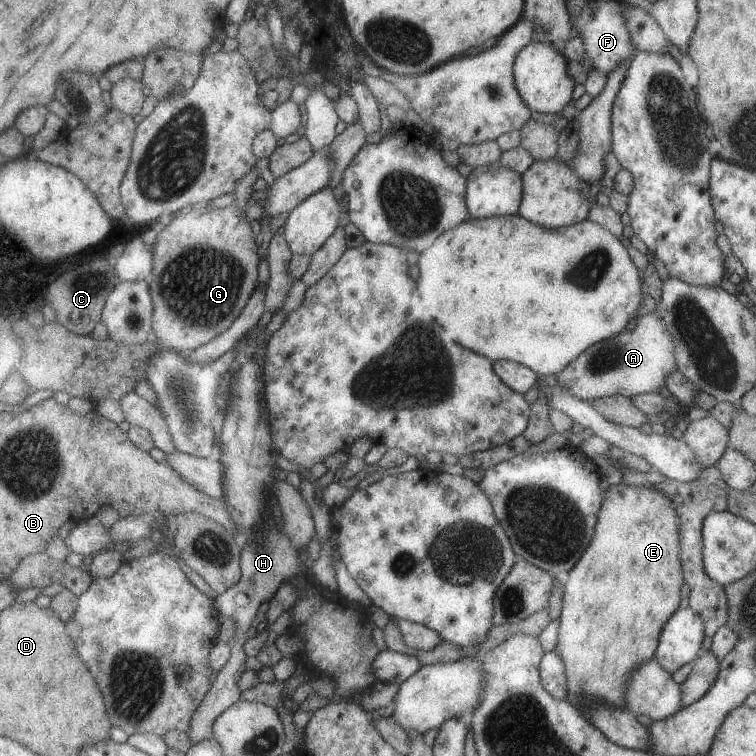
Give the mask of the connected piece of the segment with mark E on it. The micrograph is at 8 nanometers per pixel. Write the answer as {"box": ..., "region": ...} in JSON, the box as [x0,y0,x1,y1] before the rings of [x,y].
{"box":[555,481,684,712],"region":[[[619,481],[619,482],[618,482],[618,483],[617,483],[617,484],[615,484],[615,485],[609,485],[609,486],[608,486],[608,489],[607,489],[607,490],[606,490],[606,492],[605,492],[605,493],[603,493],[603,496],[604,496],[604,497],[603,497],[603,500],[602,500],[602,503],[601,503],[601,506],[600,506],[600,509],[599,509],[599,512],[598,512],[598,513],[597,513],[597,516],[596,516],[596,523],[595,523],[595,526],[594,526],[594,528],[595,528],[595,534],[593,534],[593,536],[592,536],[592,537],[591,537],[591,540],[590,540],[590,541],[589,541],[589,544],[588,544],[588,547],[587,547],[587,548],[586,548],[586,549],[585,549],[585,550],[584,550],[584,551],[583,551],[583,554],[582,554],[582,555],[581,555],[581,556],[580,556],[580,557],[579,557],[579,560],[578,560],[578,561],[577,561],[577,562],[576,562],[576,563],[575,563],[575,564],[574,564],[574,565],[573,565],[573,568],[571,568],[571,570],[570,570],[570,571],[569,571],[569,572],[568,572],[568,578],[567,578],[567,581],[566,581],[566,582],[565,582],[565,584],[562,584],[562,585],[563,585],[563,595],[562,595],[562,607],[561,607],[561,611],[560,611],[560,615],[559,615],[559,617],[558,617],[558,618],[559,618],[559,627],[558,627],[558,635],[557,635],[557,643],[556,643],[556,647],[555,647],[555,653],[557,653],[557,654],[558,654],[558,655],[559,655],[559,658],[560,658],[560,659],[561,659],[561,660],[562,660],[562,663],[563,663],[563,666],[564,666],[564,673],[565,673],[565,676],[566,676],[566,689],[567,689],[567,692],[568,692],[568,693],[567,693],[567,696],[566,696],[566,698],[565,698],[565,700],[567,700],[567,701],[569,701],[569,702],[570,702],[570,703],[571,703],[571,704],[572,704],[572,705],[573,705],[573,706],[574,706],[574,707],[575,707],[575,708],[576,708],[576,709],[577,709],[577,710],[579,710],[579,712],[580,712],[580,709],[579,709],[579,708],[578,708],[578,704],[579,704],[579,703],[580,703],[580,702],[581,702],[581,701],[582,701],[582,700],[583,700],[583,699],[586,699],[586,698],[587,698],[587,697],[589,697],[589,698],[590,698],[590,699],[597,699],[597,700],[598,700],[598,701],[603,701],[603,702],[604,702],[604,703],[609,703],[609,704],[610,704],[610,705],[613,705],[613,706],[616,706],[616,707],[623,707],[623,708],[624,708],[624,709],[627,709],[627,707],[625,707],[625,706],[624,706],[624,702],[623,702],[623,693],[624,693],[624,686],[625,686],[625,685],[626,685],[626,678],[627,678],[627,677],[628,677],[628,676],[629,676],[629,675],[630,675],[630,672],[631,672],[631,671],[634,671],[634,670],[635,670],[635,669],[636,669],[636,668],[637,668],[637,667],[638,667],[638,666],[639,666],[639,665],[640,665],[640,664],[641,664],[641,663],[642,663],[642,662],[643,662],[643,661],[644,661],[644,660],[649,660],[649,659],[650,659],[650,658],[651,658],[651,657],[653,657],[653,656],[654,656],[654,652],[655,652],[655,649],[656,649],[656,648],[657,648],[657,645],[658,645],[658,636],[659,636],[659,633],[660,633],[660,632],[661,632],[661,629],[662,629],[662,626],[663,626],[663,625],[664,625],[664,624],[665,624],[665,622],[667,622],[667,619],[668,619],[668,618],[669,618],[669,617],[670,617],[670,616],[671,616],[671,615],[672,615],[672,613],[674,613],[674,612],[675,612],[675,611],[676,611],[676,610],[677,610],[677,605],[678,605],[678,604],[679,604],[679,600],[680,600],[680,598],[679,598],[679,588],[681,588],[681,584],[683,584],[683,583],[684,583],[684,578],[683,578],[683,575],[682,575],[682,566],[681,566],[681,565],[680,565],[680,556],[679,556],[679,553],[680,553],[680,546],[679,546],[679,523],[680,523],[680,522],[679,522],[679,517],[678,517],[678,514],[677,514],[677,513],[676,513],[676,510],[675,510],[675,509],[674,509],[674,504],[673,504],[673,503],[672,503],[672,500],[671,500],[671,499],[670,499],[670,498],[669,498],[669,497],[668,497],[668,496],[667,496],[667,495],[666,495],[666,494],[665,494],[665,493],[664,493],[664,492],[661,492],[661,491],[660,491],[660,490],[659,490],[659,489],[656,489],[656,488],[655,488],[655,487],[652,487],[652,485],[630,485],[630,484],[627,484],[627,483],[626,483],[626,482],[625,482],[625,481]]]}

